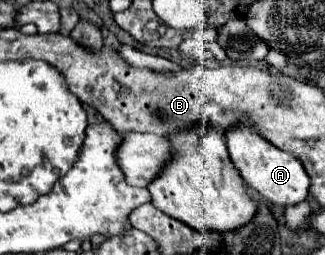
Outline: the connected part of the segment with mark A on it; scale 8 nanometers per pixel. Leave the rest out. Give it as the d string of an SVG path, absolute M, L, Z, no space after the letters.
M255 126L251 128L235 128L227 132L227 150L233 166L239 170L245 184L263 196L265 202L273 206L293 206L309 198L309 176L301 164L301 160L289 152L283 152L257 136Z

